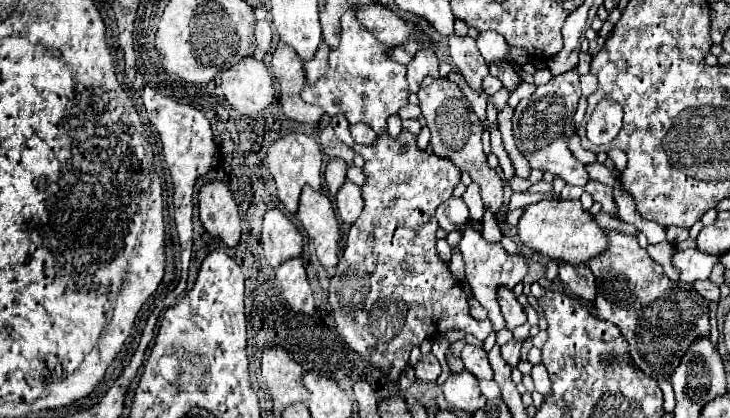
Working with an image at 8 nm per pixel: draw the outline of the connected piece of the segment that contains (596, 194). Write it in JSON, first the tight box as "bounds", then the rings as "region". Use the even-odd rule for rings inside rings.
{"bounds":[583,181,617,217],"region":[[[589,181],[583,189],[585,189],[587,193],[591,193],[593,199],[603,205],[603,211],[607,211],[609,215],[617,217],[617,207],[615,207],[615,201],[613,201],[613,187],[603,185],[603,183],[599,183],[599,181]]]}

